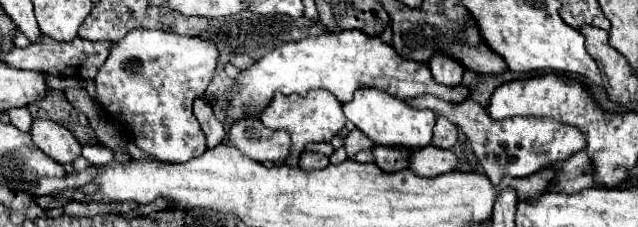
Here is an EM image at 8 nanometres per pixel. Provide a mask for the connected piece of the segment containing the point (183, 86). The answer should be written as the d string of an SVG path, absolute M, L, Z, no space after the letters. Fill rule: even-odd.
M131 29L123 39L115 41L107 61L99 67L95 77L97 97L103 109L113 115L121 127L125 129L127 137L149 157L161 163L187 163L205 153L205 135L199 127L199 121L193 115L193 101L195 97L203 95L217 65L217 49L211 41L203 41L199 37L187 37L171 31L159 29Z

